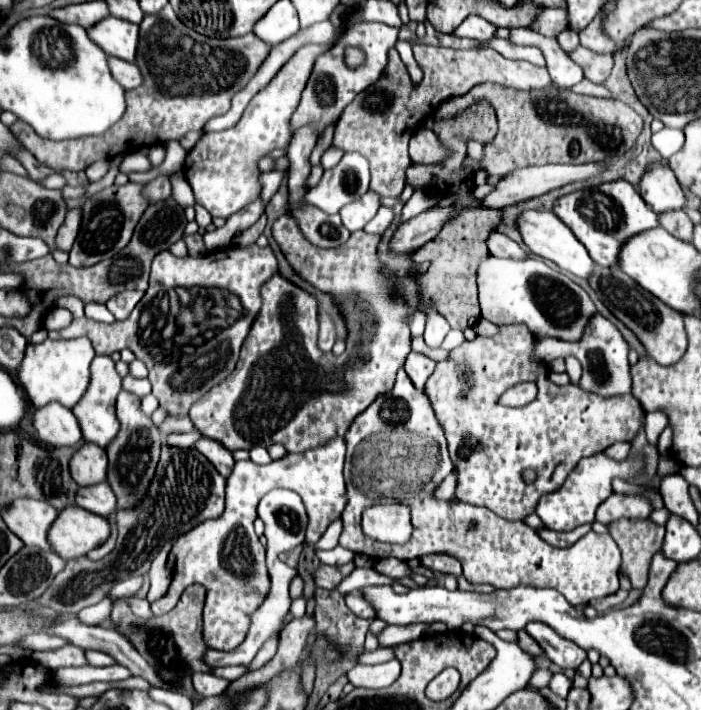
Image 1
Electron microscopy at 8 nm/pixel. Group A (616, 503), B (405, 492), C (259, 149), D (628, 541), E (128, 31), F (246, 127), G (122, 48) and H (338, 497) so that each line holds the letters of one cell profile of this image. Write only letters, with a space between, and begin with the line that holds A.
A
B
C F
D
E G
H

